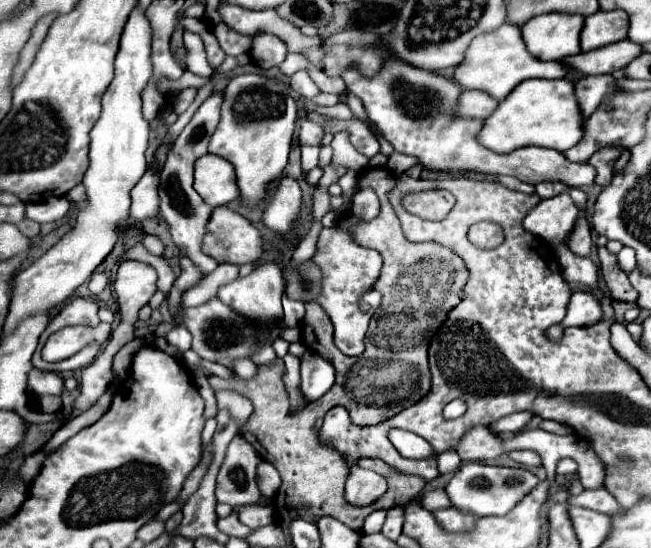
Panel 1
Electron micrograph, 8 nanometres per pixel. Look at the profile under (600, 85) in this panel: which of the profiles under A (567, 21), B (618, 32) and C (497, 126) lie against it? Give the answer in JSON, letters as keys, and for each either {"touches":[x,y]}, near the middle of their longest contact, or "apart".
{"A":"apart","B":"apart","C":{"touches":[577,100]}}

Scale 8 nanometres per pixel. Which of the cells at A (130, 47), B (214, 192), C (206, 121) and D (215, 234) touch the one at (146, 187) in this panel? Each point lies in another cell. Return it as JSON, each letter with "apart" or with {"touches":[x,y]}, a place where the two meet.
{"A":{"touches":[132,189]},"B":"apart","C":{"touches":[158,196]},"D":"apart"}

